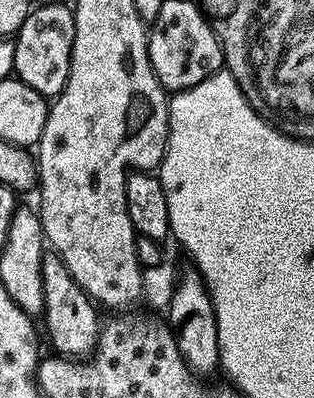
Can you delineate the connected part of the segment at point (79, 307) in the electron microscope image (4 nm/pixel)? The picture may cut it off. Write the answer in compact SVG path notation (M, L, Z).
M53 253L43 254L40 259L40 294L46 331L51 341L62 350L59 352L89 356L98 342L100 318L94 312L95 304L90 296L79 287L61 259Z

